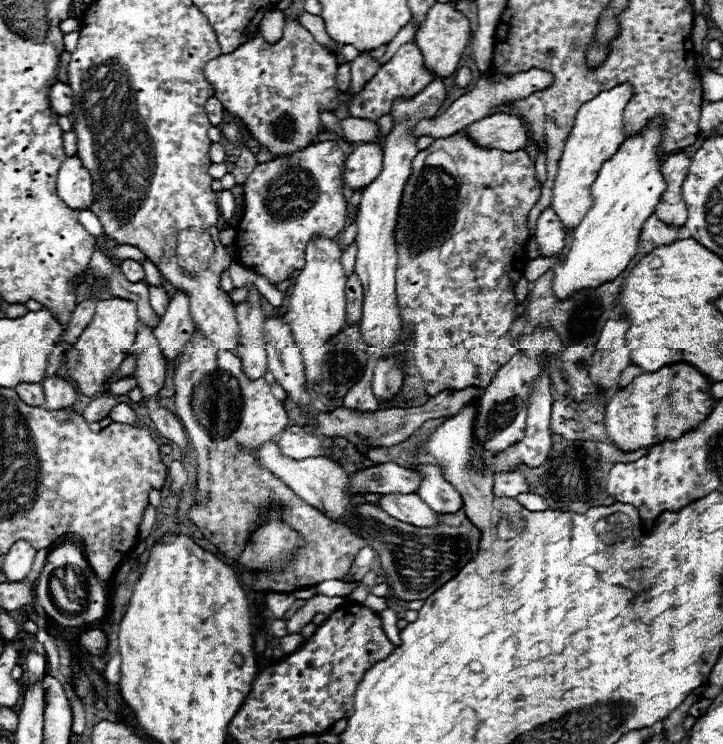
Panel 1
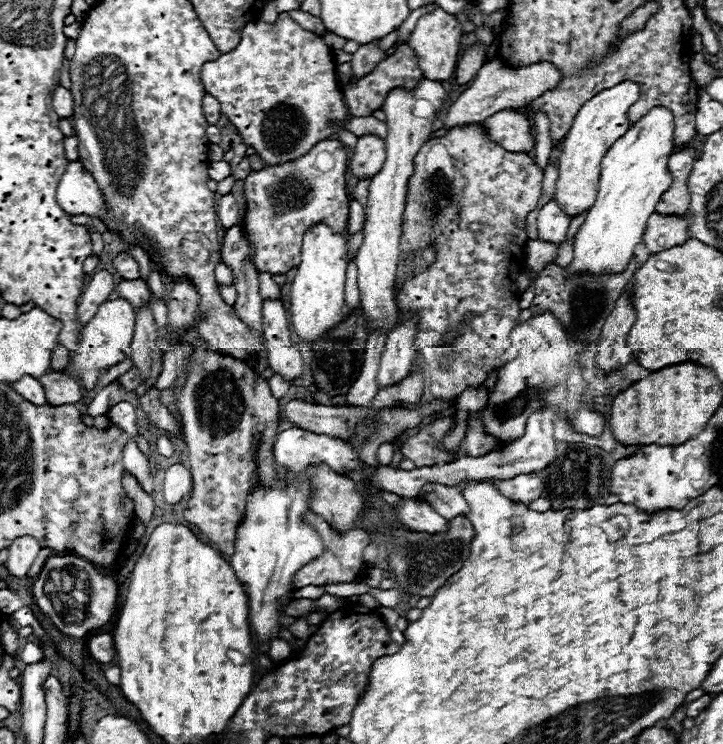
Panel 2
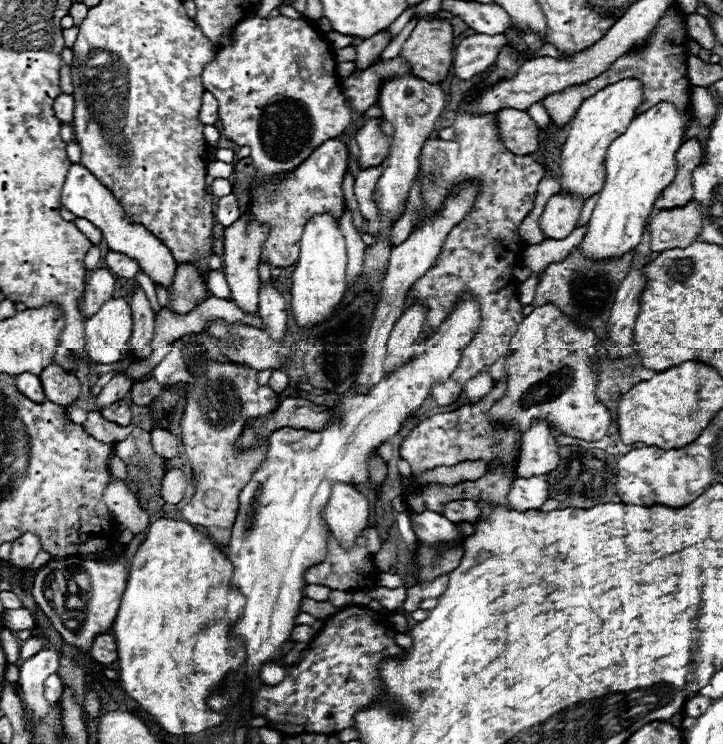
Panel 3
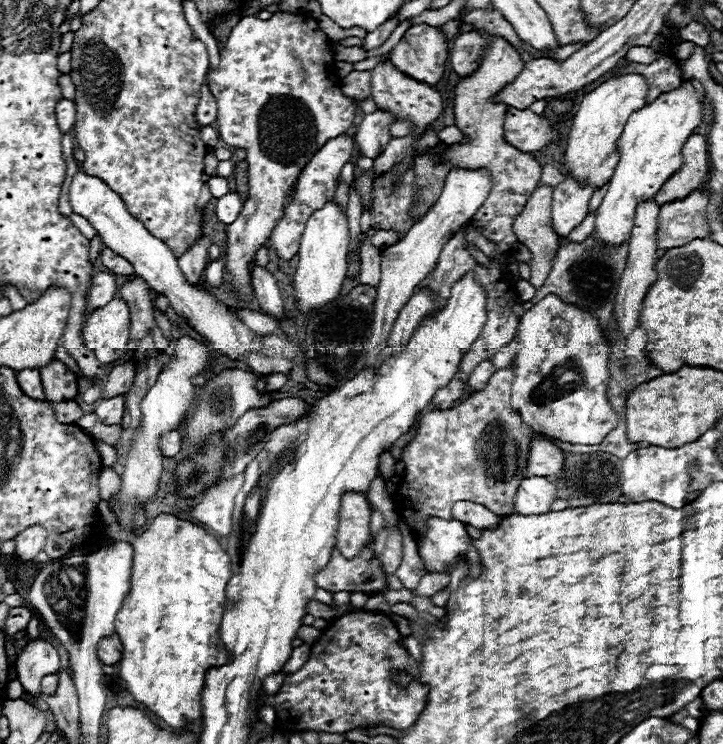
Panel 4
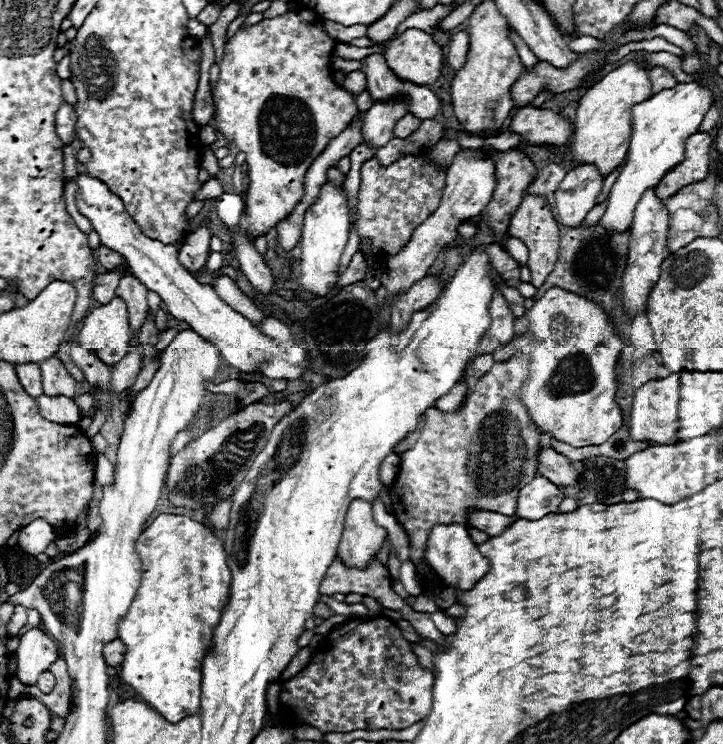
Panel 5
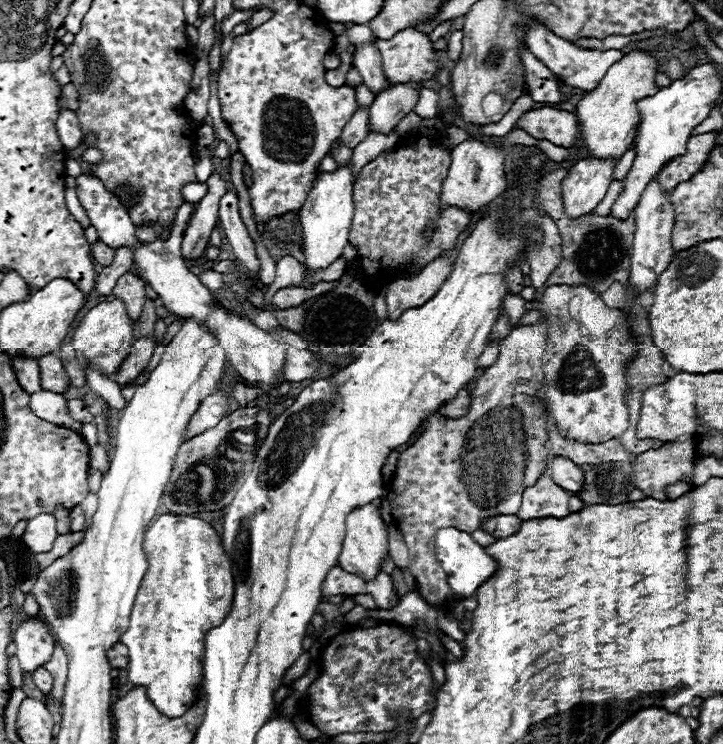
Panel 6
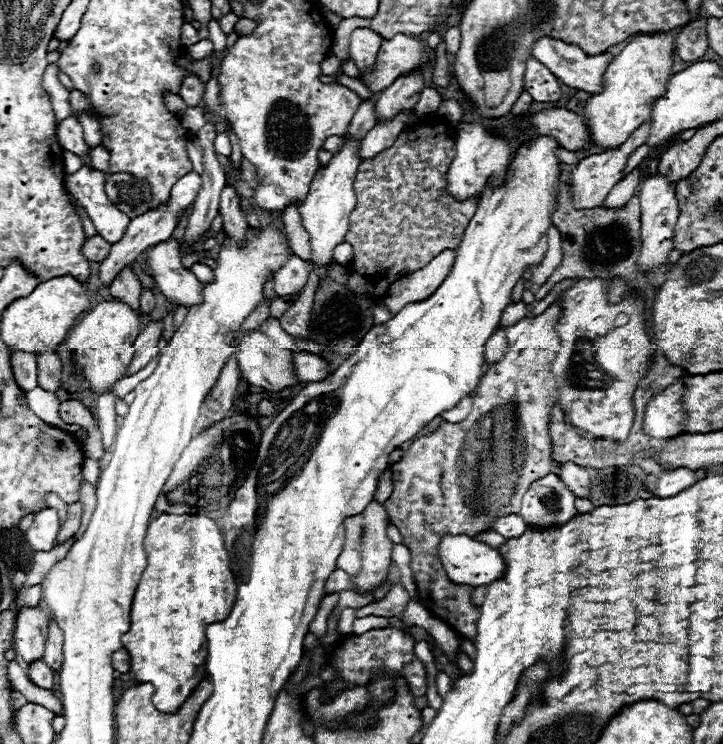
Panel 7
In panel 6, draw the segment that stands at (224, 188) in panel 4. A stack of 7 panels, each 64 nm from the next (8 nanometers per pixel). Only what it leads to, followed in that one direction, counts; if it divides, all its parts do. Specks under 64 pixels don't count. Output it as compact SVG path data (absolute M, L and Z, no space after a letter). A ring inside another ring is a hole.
M190 182L190 184L182 186L182 198L184 198L184 202L196 204L204 194L206 194L206 184L202 184L202 182Z

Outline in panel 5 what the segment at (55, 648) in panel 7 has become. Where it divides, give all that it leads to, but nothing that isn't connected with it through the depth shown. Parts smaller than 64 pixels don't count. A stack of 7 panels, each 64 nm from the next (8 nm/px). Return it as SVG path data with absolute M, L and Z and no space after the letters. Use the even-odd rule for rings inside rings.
M58 654L58 660L54 662L54 666L50 666L50 672L56 678L56 686L54 686L54 690L50 694L35 691L35 686L25 686L18 678L13 677L9 681L8 699L13 700L18 696L22 696L20 695L21 693L27 693L31 697L36 697L37 700L40 700L50 712L66 718L68 702L70 702L70 674L66 670L66 660L64 660L62 654Z

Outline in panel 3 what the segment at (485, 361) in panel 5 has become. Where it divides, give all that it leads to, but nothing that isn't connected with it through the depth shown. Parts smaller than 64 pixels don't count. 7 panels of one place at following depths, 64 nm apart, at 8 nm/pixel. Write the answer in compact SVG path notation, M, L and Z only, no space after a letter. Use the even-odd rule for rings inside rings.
M482 370L480 374L476 374L470 382L466 382L463 389L464 403L475 404L492 390L492 378L488 374L488 370Z

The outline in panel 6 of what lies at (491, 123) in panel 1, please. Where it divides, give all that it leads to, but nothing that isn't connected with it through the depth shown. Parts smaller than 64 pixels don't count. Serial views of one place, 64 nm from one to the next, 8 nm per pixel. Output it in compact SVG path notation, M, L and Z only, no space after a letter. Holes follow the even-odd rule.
M556 108L530 110L516 122L516 126L538 140L550 140L552 144L564 148L576 146L580 134L576 114Z

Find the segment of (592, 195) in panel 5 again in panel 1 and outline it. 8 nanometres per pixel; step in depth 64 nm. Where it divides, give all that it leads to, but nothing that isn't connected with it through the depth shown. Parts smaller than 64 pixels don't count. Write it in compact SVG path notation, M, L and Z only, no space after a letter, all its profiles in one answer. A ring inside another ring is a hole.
M548 206L538 218L538 226L536 226L536 234L534 234L542 254L544 256L558 254L564 246L564 234L566 234L566 230L564 230L560 218L552 210L552 206Z

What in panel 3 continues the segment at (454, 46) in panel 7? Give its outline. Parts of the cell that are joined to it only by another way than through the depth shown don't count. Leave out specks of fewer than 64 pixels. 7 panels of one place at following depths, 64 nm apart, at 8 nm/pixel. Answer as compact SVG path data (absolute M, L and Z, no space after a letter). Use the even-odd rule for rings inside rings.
M470 34L458 42L452 56L454 74L462 80L472 80L476 74L484 72L498 54L498 50L506 44L504 34L488 36L488 34Z

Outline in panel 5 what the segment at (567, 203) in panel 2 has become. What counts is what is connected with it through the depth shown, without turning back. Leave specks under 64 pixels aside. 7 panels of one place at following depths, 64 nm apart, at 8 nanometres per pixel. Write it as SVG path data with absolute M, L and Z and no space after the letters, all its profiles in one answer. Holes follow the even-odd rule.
M628 60L626 64L608 72L598 84L588 88L580 98L574 118L574 134L570 148L580 164L596 164L604 176L608 176L628 154L632 134L632 106L652 96L652 82L648 78L646 64L642 60Z

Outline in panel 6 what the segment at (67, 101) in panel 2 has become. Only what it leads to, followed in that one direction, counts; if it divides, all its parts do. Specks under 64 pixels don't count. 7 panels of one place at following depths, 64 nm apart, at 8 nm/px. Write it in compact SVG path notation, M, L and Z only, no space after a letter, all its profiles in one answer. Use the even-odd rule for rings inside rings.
M72 110L62 112L56 120L56 130L58 130L60 142L66 150L76 150L80 146L82 128L80 128L80 122L76 118L76 112L72 112Z

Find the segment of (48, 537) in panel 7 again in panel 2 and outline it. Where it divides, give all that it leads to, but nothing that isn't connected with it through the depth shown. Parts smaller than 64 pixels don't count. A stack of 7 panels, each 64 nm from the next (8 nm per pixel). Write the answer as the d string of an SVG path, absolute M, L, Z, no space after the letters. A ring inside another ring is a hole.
M22 536L22 538L16 538L10 548L8 548L8 560L4 562L8 572L12 576L26 576L36 554L38 554L40 546L36 542L36 538L30 538L30 536Z

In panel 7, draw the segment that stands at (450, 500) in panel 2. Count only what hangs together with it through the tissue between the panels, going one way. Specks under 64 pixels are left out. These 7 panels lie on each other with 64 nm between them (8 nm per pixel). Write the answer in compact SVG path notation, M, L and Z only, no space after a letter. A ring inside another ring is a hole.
M510 514L494 524L494 532L502 534L504 538L520 538L526 532L526 522L518 514Z

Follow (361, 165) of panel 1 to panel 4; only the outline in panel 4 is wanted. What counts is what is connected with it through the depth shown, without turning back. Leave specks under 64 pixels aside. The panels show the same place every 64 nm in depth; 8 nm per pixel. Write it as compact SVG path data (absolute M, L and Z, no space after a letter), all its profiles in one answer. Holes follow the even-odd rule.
M376 110L366 114L356 132L356 144L366 158L376 158L380 152L386 150L386 144L392 140L390 126L396 122L394 114Z

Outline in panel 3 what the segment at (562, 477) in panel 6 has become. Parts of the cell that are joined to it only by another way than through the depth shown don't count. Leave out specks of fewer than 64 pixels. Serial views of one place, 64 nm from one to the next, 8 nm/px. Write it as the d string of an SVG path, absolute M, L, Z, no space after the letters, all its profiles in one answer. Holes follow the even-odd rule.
M536 422L522 436L520 462L516 472L522 478L548 474L554 470L554 466L558 466L558 458L558 444L552 436L552 430L544 422Z

